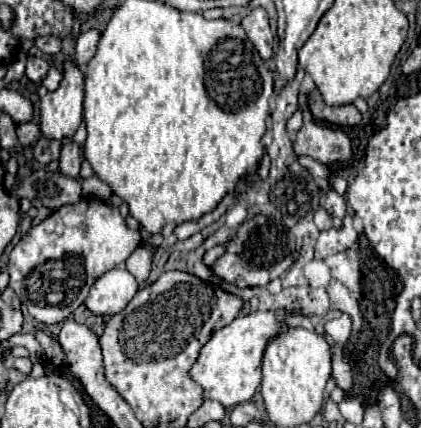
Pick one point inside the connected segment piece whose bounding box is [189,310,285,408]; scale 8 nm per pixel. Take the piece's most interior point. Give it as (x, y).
(228, 369)

